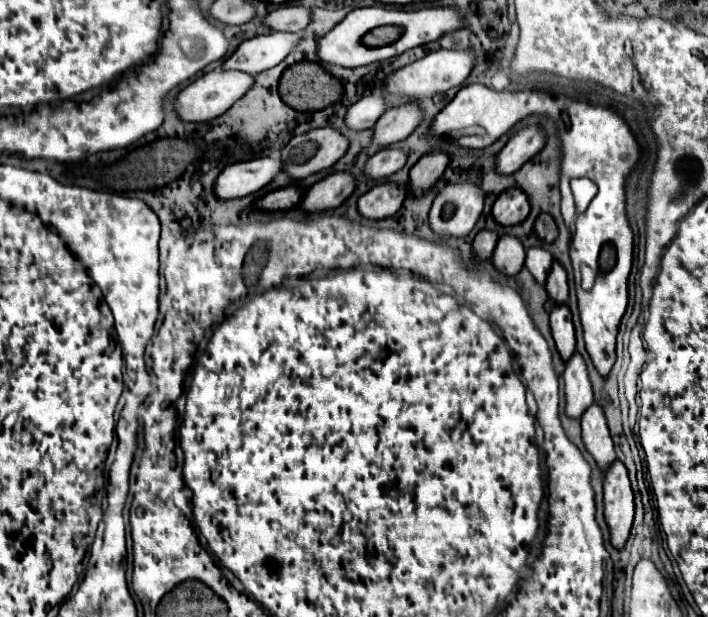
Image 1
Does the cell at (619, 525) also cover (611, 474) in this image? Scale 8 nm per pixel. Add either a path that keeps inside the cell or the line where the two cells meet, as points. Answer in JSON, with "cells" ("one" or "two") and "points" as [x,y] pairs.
{"cells":"one","points":[[625,514]]}

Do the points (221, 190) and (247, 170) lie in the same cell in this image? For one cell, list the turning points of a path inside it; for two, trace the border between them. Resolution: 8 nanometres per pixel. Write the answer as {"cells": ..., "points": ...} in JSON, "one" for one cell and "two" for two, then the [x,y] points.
{"cells":"one","points":[[232,178]]}

